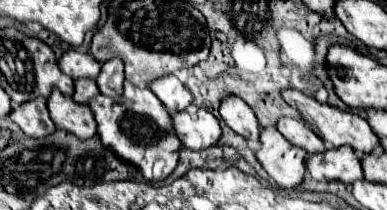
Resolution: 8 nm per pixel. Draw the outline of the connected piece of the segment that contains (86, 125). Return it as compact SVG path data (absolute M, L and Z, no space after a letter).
M54 91L48 99L50 119L58 129L66 129L78 139L90 139L96 135L96 121L88 105L74 103L74 99L66 99L60 91Z

